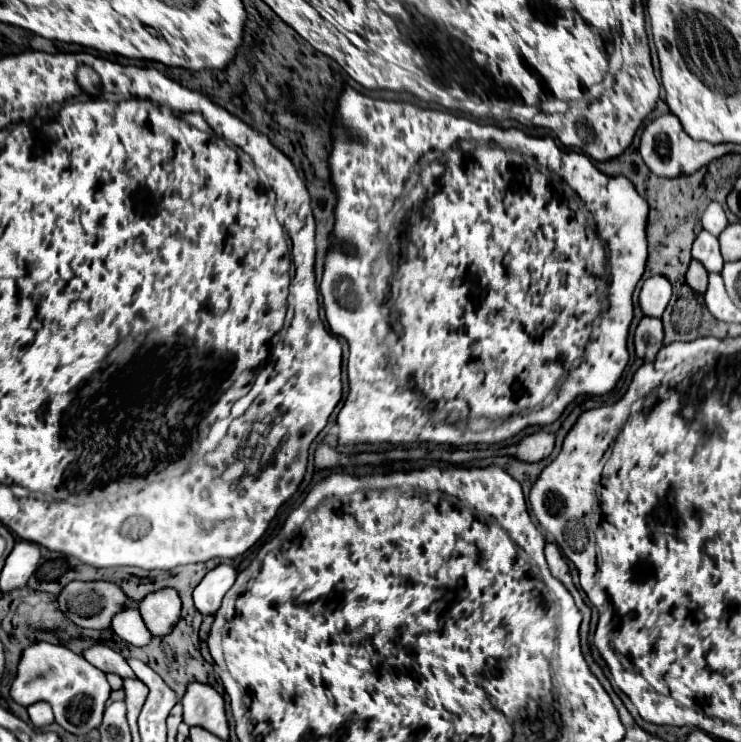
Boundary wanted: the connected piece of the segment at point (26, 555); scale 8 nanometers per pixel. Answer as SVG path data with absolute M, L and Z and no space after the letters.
M17 540L1 572L1 592L9 594L17 588L27 586L29 578L35 574L39 566L39 560L41 560L41 550L35 544Z

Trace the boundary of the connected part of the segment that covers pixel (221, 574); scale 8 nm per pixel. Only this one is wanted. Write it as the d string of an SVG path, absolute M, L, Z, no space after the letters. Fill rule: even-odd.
M219 564L211 572L207 572L207 576L201 580L201 584L193 592L197 610L203 616L215 614L221 606L225 592L235 584L235 580L237 580L237 570L229 564Z

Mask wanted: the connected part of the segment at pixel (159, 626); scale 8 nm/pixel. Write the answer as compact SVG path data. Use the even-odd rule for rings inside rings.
M165 588L165 590L149 594L139 604L139 612L151 636L165 636L173 630L173 626L179 620L181 600L175 590Z

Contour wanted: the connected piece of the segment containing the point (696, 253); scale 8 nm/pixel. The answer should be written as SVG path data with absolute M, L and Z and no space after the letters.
M701 230L693 242L693 250L691 250L691 256L695 260L699 260L707 272L721 272L723 268L723 258L721 258L721 252L719 252L719 242L713 234Z

